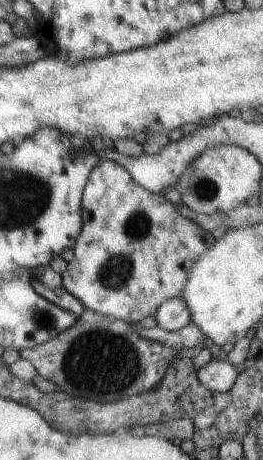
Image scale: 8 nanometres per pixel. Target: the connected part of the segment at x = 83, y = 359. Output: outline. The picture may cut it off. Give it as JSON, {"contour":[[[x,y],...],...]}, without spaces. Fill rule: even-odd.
{"contour":[[[86,309],[84,314],[74,322],[74,326],[70,326],[68,330],[64,330],[56,338],[48,340],[45,344],[20,351],[19,355],[21,359],[31,362],[38,372],[39,378],[53,382],[58,387],[59,392],[64,392],[76,399],[86,398],[86,400],[93,402],[114,403],[130,399],[135,395],[145,394],[160,386],[165,379],[166,366],[169,366],[174,358],[190,358],[196,370],[204,368],[212,360],[211,353],[205,348],[185,347],[176,349],[164,346],[160,342],[146,340],[146,338],[142,338],[142,334],[138,334],[138,330],[132,328],[134,325],[134,323],[114,320],[114,318],[104,317]]]}

